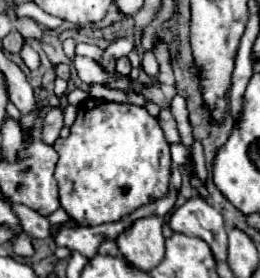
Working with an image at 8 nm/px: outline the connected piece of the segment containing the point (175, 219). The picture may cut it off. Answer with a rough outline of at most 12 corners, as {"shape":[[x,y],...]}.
{"shape":[[192,196],[168,220],[174,232],[206,240],[226,260],[224,218]]}

